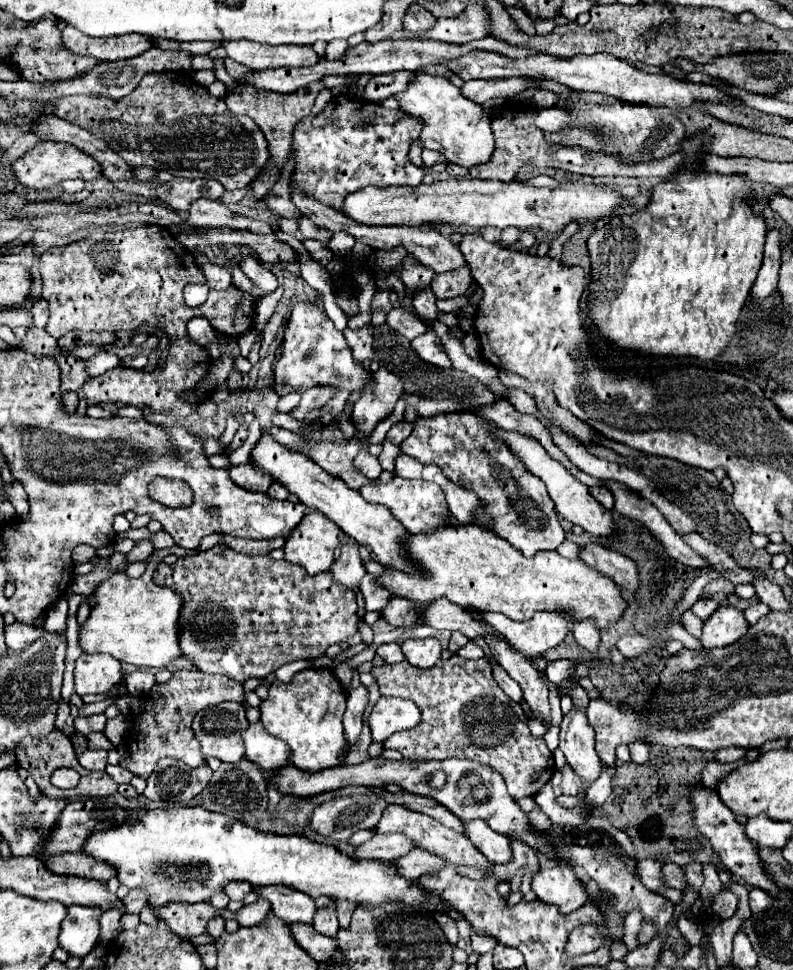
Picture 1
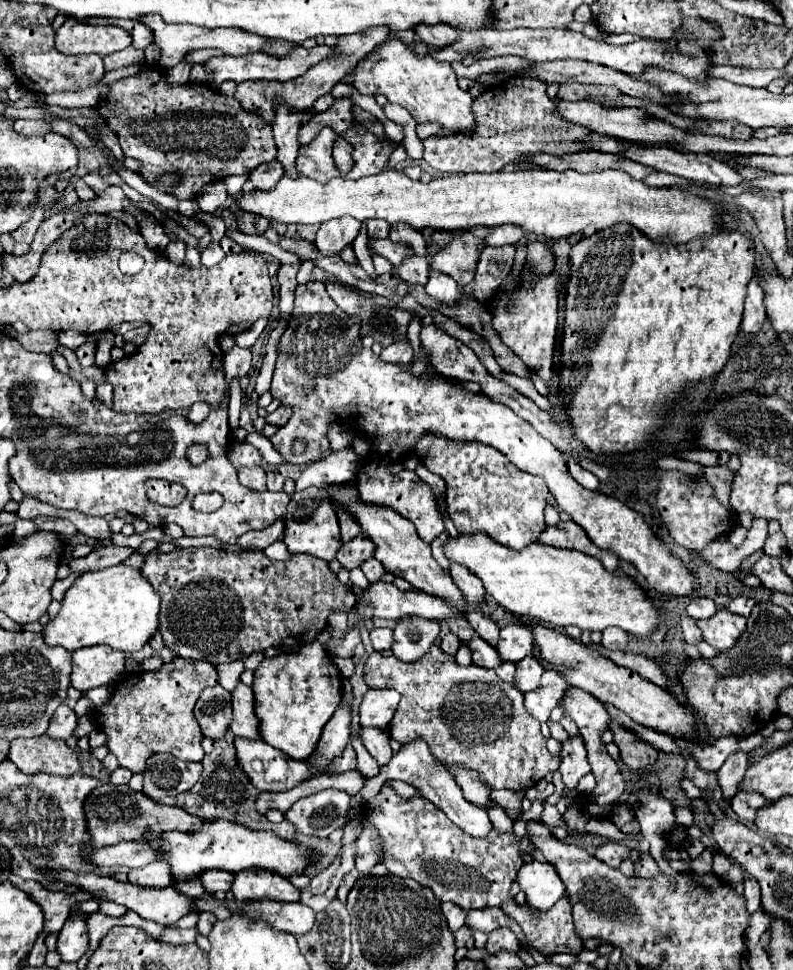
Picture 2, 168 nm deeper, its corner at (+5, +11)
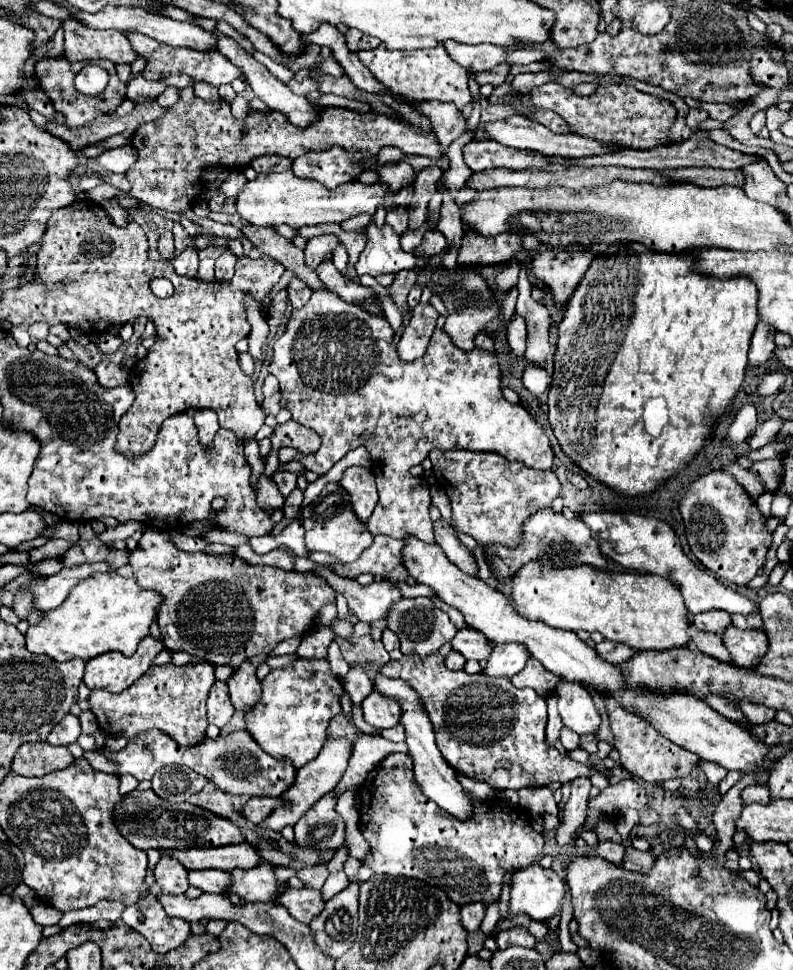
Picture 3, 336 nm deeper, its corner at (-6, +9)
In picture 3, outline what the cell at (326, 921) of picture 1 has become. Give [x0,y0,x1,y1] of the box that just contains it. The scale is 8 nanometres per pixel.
[278,889,324,923]

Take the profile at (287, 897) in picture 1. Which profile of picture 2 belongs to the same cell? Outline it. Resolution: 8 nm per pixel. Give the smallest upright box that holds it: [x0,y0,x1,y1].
[231,869,301,901]

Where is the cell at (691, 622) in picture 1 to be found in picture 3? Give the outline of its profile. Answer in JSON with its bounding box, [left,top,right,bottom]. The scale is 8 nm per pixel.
[692,631,730,661]

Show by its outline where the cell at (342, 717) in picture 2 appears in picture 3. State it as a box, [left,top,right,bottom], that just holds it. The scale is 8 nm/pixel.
[260,739,352,833]

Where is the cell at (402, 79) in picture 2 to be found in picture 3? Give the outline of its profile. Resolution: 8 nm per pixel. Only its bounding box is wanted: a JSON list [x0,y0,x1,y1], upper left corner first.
[356,45,472,109]

